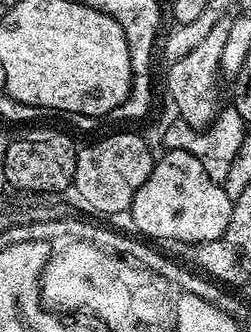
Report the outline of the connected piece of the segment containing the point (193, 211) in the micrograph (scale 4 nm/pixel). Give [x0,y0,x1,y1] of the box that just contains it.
[130,149,233,244]

